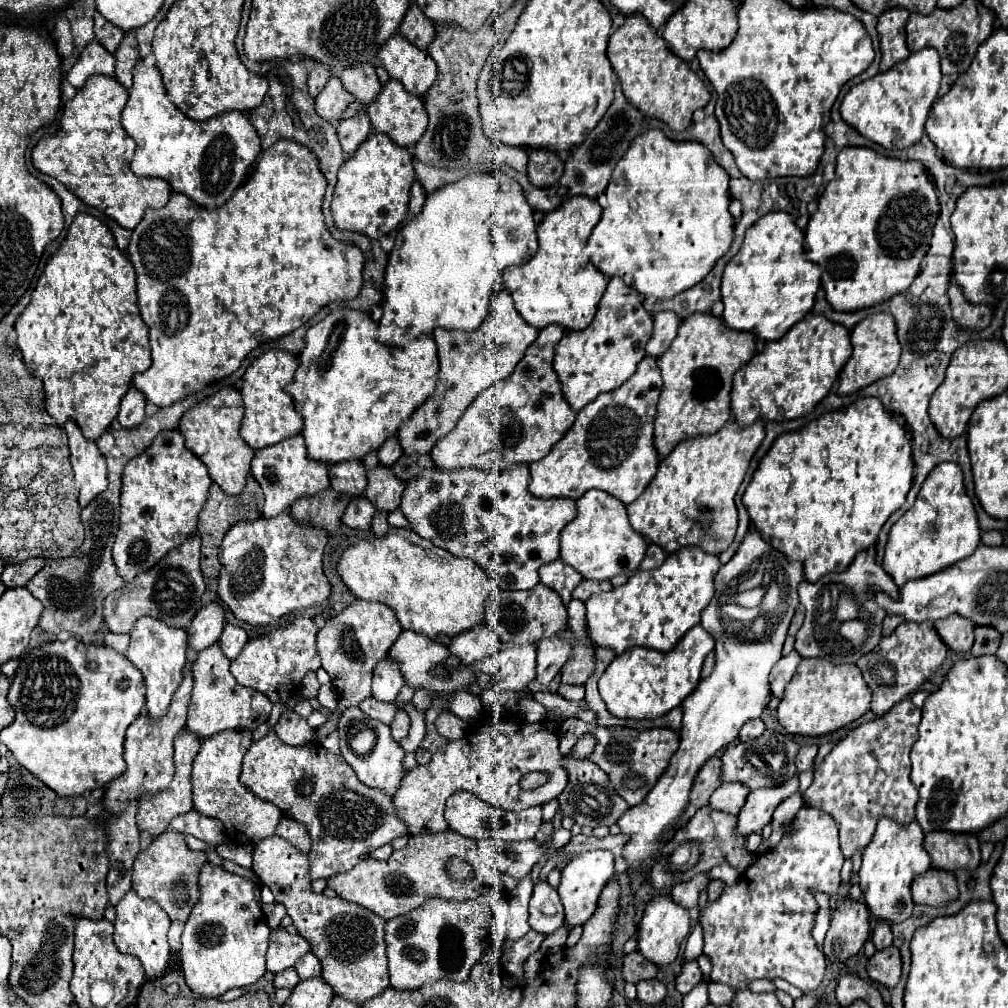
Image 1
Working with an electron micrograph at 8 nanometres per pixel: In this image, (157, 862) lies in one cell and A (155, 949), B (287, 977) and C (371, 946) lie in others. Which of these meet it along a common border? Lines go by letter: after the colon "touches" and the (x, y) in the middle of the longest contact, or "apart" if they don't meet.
A: touches (155, 900)
B: apart
C: apart

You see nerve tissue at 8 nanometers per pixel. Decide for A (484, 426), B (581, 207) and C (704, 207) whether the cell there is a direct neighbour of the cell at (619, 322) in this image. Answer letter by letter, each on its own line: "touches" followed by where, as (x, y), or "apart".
A: touches (558, 378)
B: touches (595, 311)
C: touches (628, 284)

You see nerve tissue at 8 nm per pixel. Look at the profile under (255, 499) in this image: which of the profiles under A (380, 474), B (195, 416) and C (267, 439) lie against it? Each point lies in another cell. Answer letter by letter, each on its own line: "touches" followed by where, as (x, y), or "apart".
A: apart
B: touches (230, 494)
C: apart

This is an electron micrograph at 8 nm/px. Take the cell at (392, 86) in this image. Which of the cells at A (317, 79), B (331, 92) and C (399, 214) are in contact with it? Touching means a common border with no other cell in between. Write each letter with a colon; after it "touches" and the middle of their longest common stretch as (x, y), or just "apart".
A: apart
B: apart
C: touches (390, 138)

